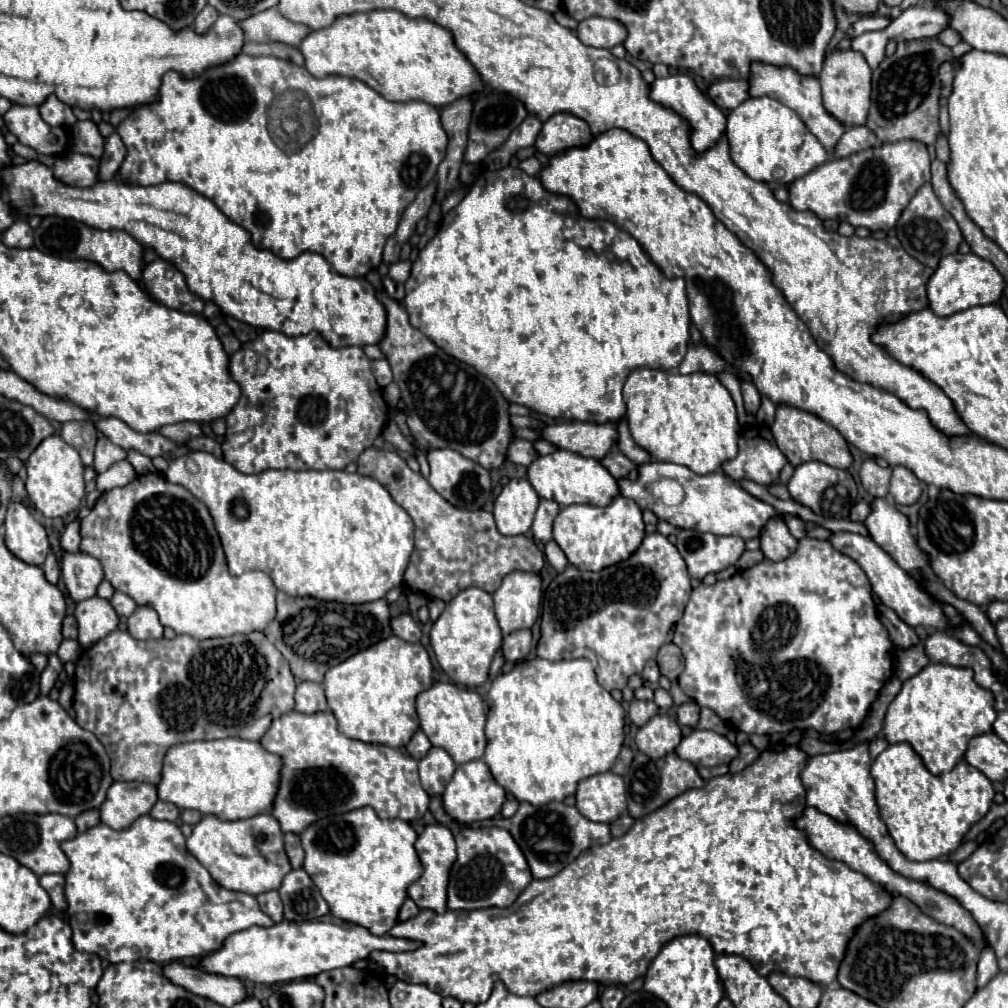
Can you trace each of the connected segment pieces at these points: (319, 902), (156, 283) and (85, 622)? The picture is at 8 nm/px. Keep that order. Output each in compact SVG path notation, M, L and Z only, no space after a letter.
M305 869L289 871L279 887L279 895L285 905L285 919L289 921L309 921L329 913L327 901Z
M155 259L143 267L143 283L153 299L159 303L185 311L185 313L201 313L205 301L189 291L183 273L165 259Z
M101 597L79 601L75 609L75 617L79 623L79 643L83 645L83 649L103 639L119 625L119 615L111 607L111 603Z

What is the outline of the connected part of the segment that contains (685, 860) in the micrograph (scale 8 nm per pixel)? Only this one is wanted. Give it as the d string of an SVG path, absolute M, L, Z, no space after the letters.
M793 731L785 741L789 747L783 753L763 751L761 757L753 765L745 767L741 773L737 773L737 775L727 773L727 775L711 779L703 789L689 789L687 793L681 793L679 797L671 799L667 805L653 811L651 815L637 819L633 823L633 827L623 837L611 839L607 845L589 847L575 861L571 861L567 867L563 867L557 875L553 875L549 879L533 879L521 891L517 901L509 907L503 907L503 909L487 907L487 909L475 909L475 911L447 911L443 915L439 915L431 909L423 909L417 917L407 919L407 921L399 921L395 927L403 927L403 939L419 941L423 945L417 947L415 951L405 951L405 953L379 953L379 951L375 951L369 955L369 959L373 963L381 965L387 975L395 975L399 981L407 981L407 983L413 981L419 985L427 985L431 991L439 993L441 997L455 997L461 1003L469 1001L469 1003L477 1005L477 1003L483 1003L489 999L495 981L503 981L505 987L515 995L531 995L531 997L537 997L539 993L553 989L559 983L577 981L577 979L597 981L603 985L627 985L637 977L645 977L647 967L653 963L653 959L657 957L657 953L661 951L661 947L665 943L669 943L671 939L675 939L679 935L701 935L713 945L715 953L741 955L751 965L755 965L755 971L763 977L767 977L773 971L779 971L779 973L785 973L791 977L805 977L813 983L821 983L821 985L833 983L835 973L839 969L839 961L843 959L843 945L847 945L847 937L851 937L851 929L857 929L859 921L865 921L867 917L873 917L875 913L881 913L883 909L887 909L887 905L891 903L891 893L887 893L883 887L869 881L863 873L849 869L845 863L833 861L833 859L827 859L825 855L821 855L817 849L813 849L807 843L805 833L801 829L793 827L793 819L799 817L803 813L803 807L805 807L805 789L803 789L803 783L799 779L799 773L805 765L807 755L797 747L797 741L799 741L799 731Z

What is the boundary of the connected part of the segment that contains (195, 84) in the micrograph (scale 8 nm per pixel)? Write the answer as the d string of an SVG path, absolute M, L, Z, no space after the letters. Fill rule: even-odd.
M241 53L241 55L239 55L239 57L235 57L235 59L233 59L229 65L225 65L225 67L211 67L211 69L207 69L203 75L199 75L199 77L195 77L195 79L183 79L179 73L175 73L175 71L169 71L169 73L163 77L163 85L161 85L161 91L159 91L159 95L161 95L161 99L159 99L157 103L151 103L151 105L137 107L135 111L131 111L133 115L129 115L127 119L123 119L123 121L121 121L121 125L117 127L117 133L121 135L121 139L123 139L125 147L127 147L125 161L123 161L121 169L119 169L119 175L121 175L121 179L123 179L125 183L131 183L131 185L159 185L159 183L165 183L165 181L183 183L183 185L191 187L193 191L201 193L203 197L207 197L209 201L213 201L213 203L217 205L217 209L219 209L219 211L223 211L223 213L227 215L227 219L231 219L235 225L239 225L239 227L243 227L245 231L249 231L249 235L251 235L251 243L253 243L257 249L267 249L267 251L273 251L273 253L275 253L277 257L281 257L281 259L295 259L299 253L305 253L305 251L319 253L319 255L323 255L323 257L329 261L329 265L331 265L331 267L335 267L335 273L339 273L339 275L345 275L345 277L365 277L365 275L367 275L371 269L379 267L379 263L381 263L381 253L383 253L383 245L385 245L387 237L391 237L391 233L395 233L395 229L397 229L397 223L399 223L399 217L403 215L403 207L407 207L407 205L409 205L409 203L415 199L417 191L419 191L419 189L423 189L423 187L425 187L425 185L427 185L427 183L429 183L429 181L435 177L435 169L437 169L437 165L443 161L443 149L447 147L447 135L443 133L443 127L439 125L439 109L435 109L433 105L429 105L429 103L423 103L423 101L393 103L393 101L387 101L385 97L381 97L381 95L379 95L375 89L371 89L369 85L365 85L365 83L363 83L363 81L359 81L359 79L349 79L349 77L341 77L341 75L329 75L329 77L317 79L317 77L313 77L313 75L311 75L311 73L309 73L305 67L297 67L297 65L295 65L295 63L291 63L291 61L283 61L283 59L277 59L277 57L251 57L251 55L245 55L245 53ZM253 87L263 87L263 91L261 91L259 95L255 95ZM291 89L305 91L307 95L297 95L297 91L291 91ZM289 119L297 119L297 121L299 121L299 127L310 127L312 129L299 128L297 131L295 131L295 133L287 133L287 131L283 129L283 123L285 123L285 121L289 121Z

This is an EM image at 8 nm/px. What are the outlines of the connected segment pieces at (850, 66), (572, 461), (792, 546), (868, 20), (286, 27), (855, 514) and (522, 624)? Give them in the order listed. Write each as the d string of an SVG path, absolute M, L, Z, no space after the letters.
M833 49L825 57L823 71L819 75L819 83L821 83L821 89L823 89L825 109L833 117L843 121L847 127L865 125L867 113L869 113L869 97L871 97L871 69L869 69L865 57L859 51Z
M563 449L551 453L551 455L543 455L537 461L533 461L529 465L527 479L531 481L531 485L539 493L539 497L553 499L561 507L573 505L573 503L607 507L619 495L617 479L607 471L605 465L601 465L599 461L595 461L591 457L583 457L579 453L571 453L571 451L563 451Z
M779 517L771 519L761 533L761 551L771 561L787 559L797 549L797 545L799 541L791 537L787 525Z
M869 15L869 17L863 17L859 19L849 31L847 31L847 37L857 37L865 31L881 31L889 25L889 17L883 17L883 15Z
M275 7L257 13L255 17L243 19L241 25L245 31L245 41L255 41L255 43L279 41L291 47L299 47L301 41L311 33L307 25L285 19Z
M859 501L853 509L851 509L851 515L849 515L849 519L851 521L865 521L867 519L867 515L871 513L871 501Z
M513 571L503 577L501 587L493 593L495 615L503 635L517 629L529 629L537 617L543 595L543 579L539 573Z

